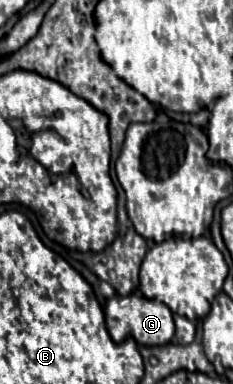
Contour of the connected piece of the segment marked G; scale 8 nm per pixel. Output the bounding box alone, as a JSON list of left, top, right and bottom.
[106,295,174,345]

